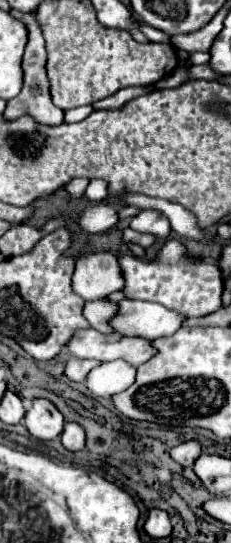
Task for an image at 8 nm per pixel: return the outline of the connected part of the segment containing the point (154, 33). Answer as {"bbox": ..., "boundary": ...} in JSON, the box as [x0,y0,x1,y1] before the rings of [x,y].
{"bbox":[138,22,172,44],"boundary":[[[138,22],[138,26],[140,26],[140,30],[142,30],[142,32],[152,40],[152,42],[168,42],[168,44],[172,44],[172,40],[170,40],[168,34],[164,34],[164,32],[156,30],[156,28],[150,28],[150,26],[142,24],[142,22]]]}

